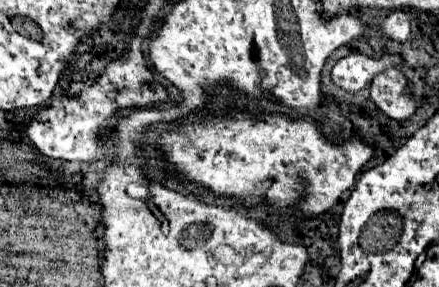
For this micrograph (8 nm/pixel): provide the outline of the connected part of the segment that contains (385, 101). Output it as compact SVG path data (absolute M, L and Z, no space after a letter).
M387 70L385 74L379 74L371 82L371 100L375 106L385 112L393 120L405 120L415 112L415 102L403 94L413 92L413 86L407 84L407 76L401 70Z

